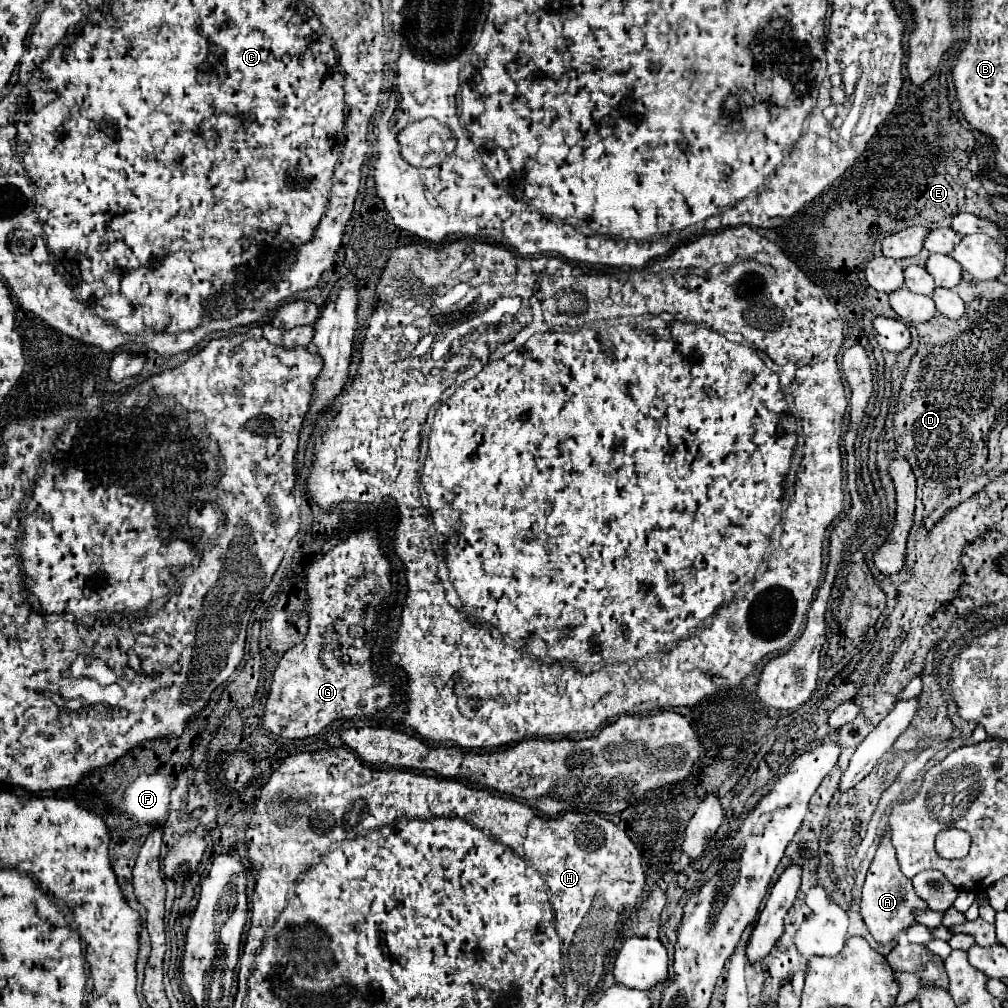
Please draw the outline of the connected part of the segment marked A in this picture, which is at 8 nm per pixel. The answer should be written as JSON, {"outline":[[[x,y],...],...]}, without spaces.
{"outline":[[[886,829],[884,835],[882,835],[882,841],[878,845],[876,857],[872,859],[872,865],[868,869],[864,887],[862,887],[860,913],[864,917],[864,923],[866,923],[868,931],[874,935],[874,939],[880,941],[880,943],[888,943],[900,931],[904,931],[908,925],[916,923],[914,915],[912,915],[912,909],[926,909],[926,903],[914,893],[912,881],[902,875],[902,871],[898,867],[894,845],[890,841],[890,829]]]}

